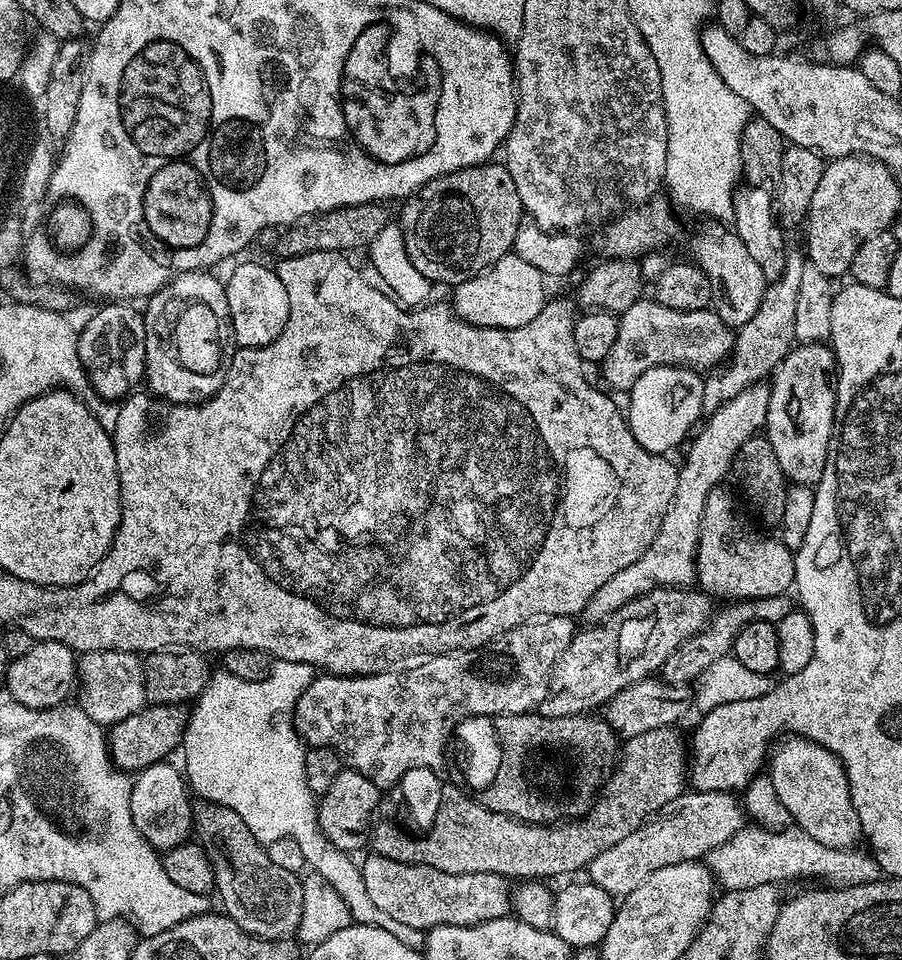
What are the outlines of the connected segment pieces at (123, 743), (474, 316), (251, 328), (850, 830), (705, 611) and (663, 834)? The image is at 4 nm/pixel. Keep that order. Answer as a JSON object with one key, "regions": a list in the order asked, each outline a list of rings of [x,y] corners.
{"regions":[[[[148,704],[139,714],[130,714],[122,722],[111,725],[107,733],[110,759],[117,769],[128,774],[138,774],[143,768],[169,759],[172,751],[184,742],[190,712],[182,704]]],[[[509,254],[496,264],[481,270],[477,276],[455,285],[451,303],[459,319],[479,328],[517,328],[531,322],[546,302],[546,277],[525,259]]],[[[248,260],[240,264],[224,284],[226,302],[230,310],[232,323],[232,339],[241,348],[261,348],[270,346],[278,334],[286,326],[286,318],[290,314],[290,300],[286,296],[286,289],[279,280],[275,267],[267,268],[256,260]]],[[[789,735],[771,749],[770,768],[771,764],[770,775],[774,791],[778,793],[778,802],[786,806],[795,827],[815,841],[822,842],[823,846],[855,849],[858,842],[861,843],[858,810],[854,810],[854,802],[850,798],[844,764],[836,755],[804,736]]],[[[691,587],[654,588],[633,601],[626,602],[599,623],[586,627],[588,629],[585,632],[577,631],[570,646],[566,646],[566,650],[562,650],[562,654],[554,662],[552,677],[548,679],[548,693],[538,709],[540,715],[550,718],[583,716],[607,704],[631,684],[659,673],[666,658],[670,658],[670,654],[674,654],[674,650],[678,650],[678,646],[682,646],[684,641],[702,631],[712,618],[713,597],[703,590],[692,591]]],[[[685,791],[684,795],[674,798],[661,812],[651,816],[650,819],[634,834],[626,834],[622,842],[614,842],[610,850],[602,850],[598,858],[591,860],[586,869],[587,879],[602,890],[606,890],[614,898],[629,896],[654,870],[662,870],[662,866],[674,866],[678,862],[687,860],[699,861],[708,856],[712,848],[719,848],[725,844],[738,830],[746,824],[746,813],[741,801],[731,792],[698,792]]]]}

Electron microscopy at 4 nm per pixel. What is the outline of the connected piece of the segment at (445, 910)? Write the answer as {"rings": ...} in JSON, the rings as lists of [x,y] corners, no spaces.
{"rings":[[[368,854],[362,860],[360,873],[366,882],[366,894],[370,894],[378,910],[391,914],[405,926],[421,930],[438,926],[470,926],[507,916],[510,912],[509,881],[493,872],[464,872],[455,876],[427,866],[399,864],[385,856]]]}

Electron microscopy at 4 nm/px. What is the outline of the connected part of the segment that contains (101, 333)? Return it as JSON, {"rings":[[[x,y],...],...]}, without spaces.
{"rings":[[[108,302],[85,322],[79,329],[78,356],[82,366],[88,375],[89,382],[97,394],[113,401],[123,401],[137,387],[136,383],[141,383],[145,375],[144,355],[146,354],[146,326],[144,325],[144,313],[139,307],[133,306],[128,302]]]}

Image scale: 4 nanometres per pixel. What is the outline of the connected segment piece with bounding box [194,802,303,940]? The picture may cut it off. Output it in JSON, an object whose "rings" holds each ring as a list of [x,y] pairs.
{"rings":[[[207,802],[197,803],[194,808],[194,832],[198,843],[204,847],[208,861],[212,863],[216,878],[215,895],[220,895],[223,915],[231,918],[246,934],[257,936],[263,940],[286,940],[297,935],[299,923],[302,922],[301,877],[295,872],[276,866],[268,857],[268,849],[259,844],[254,834],[250,834],[248,824],[242,822],[234,810],[223,808],[221,804]]]}

